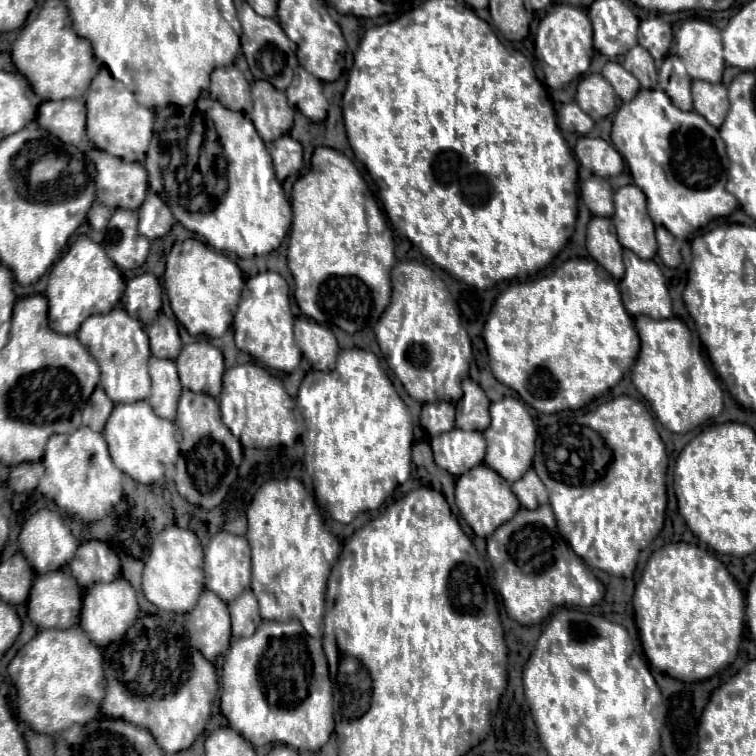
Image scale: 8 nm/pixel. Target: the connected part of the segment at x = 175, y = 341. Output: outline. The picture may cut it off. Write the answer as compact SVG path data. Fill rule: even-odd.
M159 314L153 324L147 328L147 336L151 340L151 354L157 358L169 358L175 360L181 352L181 338L177 330L177 322L167 318L165 314Z

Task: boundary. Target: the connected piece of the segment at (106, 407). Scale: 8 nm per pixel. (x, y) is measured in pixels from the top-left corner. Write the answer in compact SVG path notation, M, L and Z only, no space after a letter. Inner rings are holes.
M95 388L95 392L91 394L85 410L83 410L83 426L93 428L95 432L103 432L105 428L105 420L109 418L113 410L113 402L109 400L109 396L103 392L103 388Z

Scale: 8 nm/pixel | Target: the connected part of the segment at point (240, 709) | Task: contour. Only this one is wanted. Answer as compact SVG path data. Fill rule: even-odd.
M263 620L257 628L257 632L249 638L239 638L239 640L233 640L231 642L231 650L225 658L225 664L223 664L223 674L221 674L221 712L223 716L229 720L229 726L239 732L245 740L249 740L253 746L265 746L265 744L287 744L295 750L319 750L334 732L334 705L332 694L332 683L329 678L329 668L327 658L325 658L325 652L321 648L321 640L315 640L311 638L303 628L301 628L301 622L299 620L291 620L291 622L269 622L269 620Z

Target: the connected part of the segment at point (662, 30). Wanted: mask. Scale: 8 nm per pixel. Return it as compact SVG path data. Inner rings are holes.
M653 16L653 18L647 18L641 22L637 38L639 38L639 46L649 50L649 54L655 58L655 62L659 66L663 62L665 54L669 52L669 46L673 40L673 30L671 30L669 22L665 22L659 16Z

